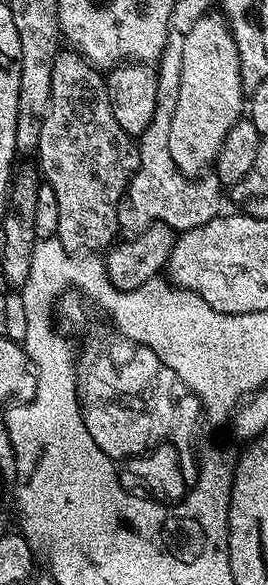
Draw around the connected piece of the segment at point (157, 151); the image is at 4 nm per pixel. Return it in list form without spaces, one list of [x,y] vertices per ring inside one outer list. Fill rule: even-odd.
[[[174,39],[167,44],[156,62],[156,68],[156,115],[152,115],[152,123],[148,123],[136,141],[138,169],[130,180],[130,187],[118,210],[118,228],[122,231],[141,231],[148,225],[157,224],[175,231],[185,231],[200,227],[223,212],[224,186],[217,176],[203,175],[197,179],[185,177],[176,163],[172,163],[172,155],[168,152],[168,127],[172,127],[172,111],[176,111],[176,99],[180,99],[181,40]]]

